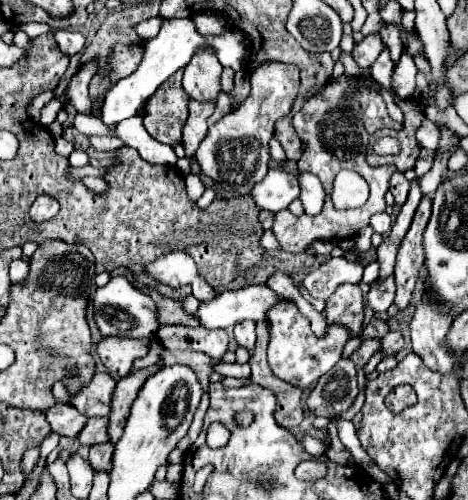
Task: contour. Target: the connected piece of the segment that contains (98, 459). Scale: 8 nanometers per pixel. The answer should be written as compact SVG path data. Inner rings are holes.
M108 442L100 444L100 446L92 446L88 462L92 464L94 470L110 470L112 452L114 452L114 444L108 444Z

